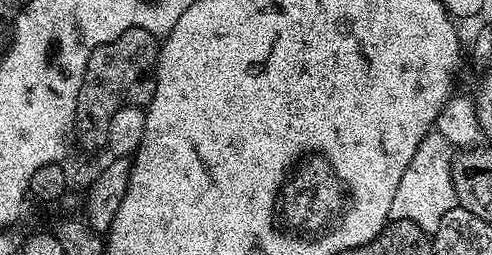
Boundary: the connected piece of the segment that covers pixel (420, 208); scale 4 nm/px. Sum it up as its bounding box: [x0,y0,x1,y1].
[390,132,457,232]

